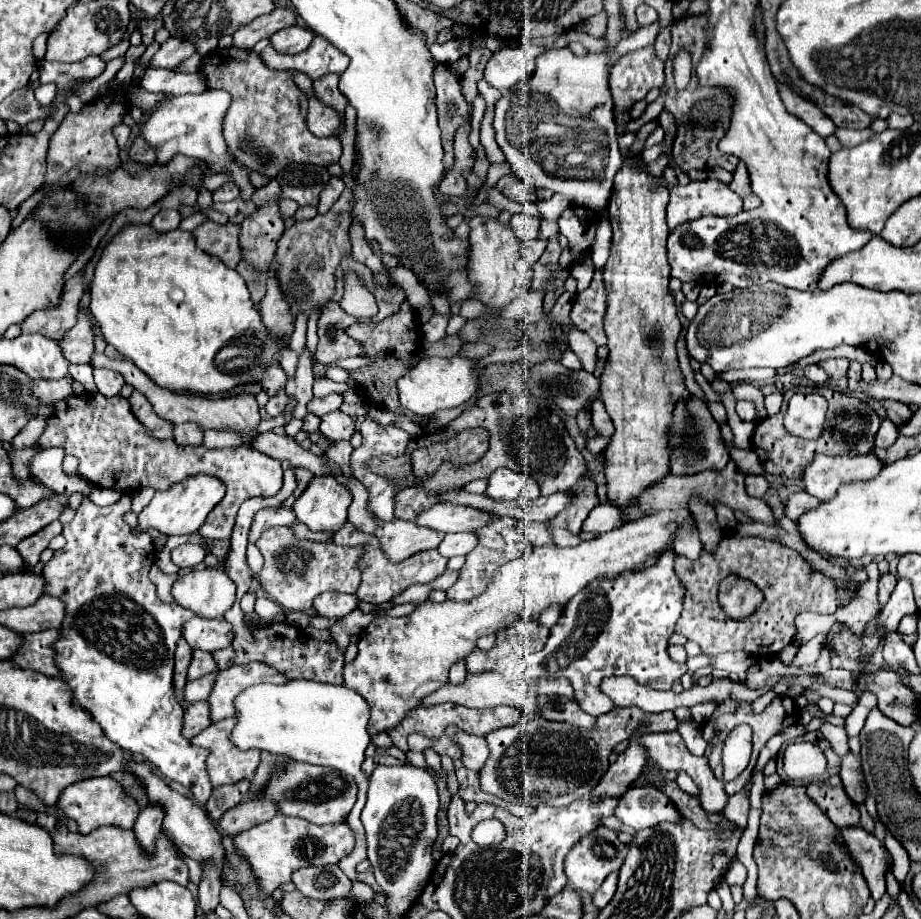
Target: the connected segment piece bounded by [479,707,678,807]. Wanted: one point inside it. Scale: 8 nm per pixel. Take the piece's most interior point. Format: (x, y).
(533, 762)

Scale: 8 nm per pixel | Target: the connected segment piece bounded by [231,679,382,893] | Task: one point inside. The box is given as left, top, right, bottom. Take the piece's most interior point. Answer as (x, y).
(316, 723)

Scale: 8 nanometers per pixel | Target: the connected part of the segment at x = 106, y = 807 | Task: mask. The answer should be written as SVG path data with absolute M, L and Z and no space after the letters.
M93 777L89 781L79 781L75 785L69 785L57 803L57 807L79 825L79 833L87 835L97 827L103 825L119 825L123 829L131 829L135 825L135 817L139 815L137 801L123 791L121 785L117 785L113 777Z

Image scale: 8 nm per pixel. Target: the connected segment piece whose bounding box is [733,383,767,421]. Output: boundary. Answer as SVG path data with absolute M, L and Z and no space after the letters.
M739 383L739 385L733 387L733 393L735 393L737 399L749 399L749 401L757 403L757 421L767 415L765 409L763 409L763 395L761 395L761 391L757 387L753 387L749 383Z

